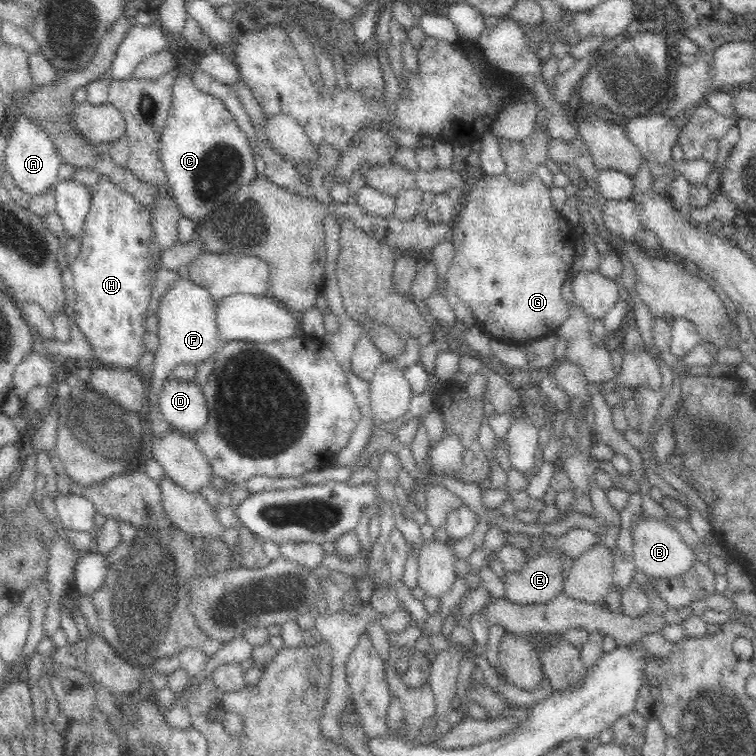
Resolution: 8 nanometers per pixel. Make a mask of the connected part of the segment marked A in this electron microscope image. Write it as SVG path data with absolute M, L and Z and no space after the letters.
M24 115L18 116L12 128L5 132L3 160L12 178L22 190L34 196L56 184L58 168L63 160L54 143Z

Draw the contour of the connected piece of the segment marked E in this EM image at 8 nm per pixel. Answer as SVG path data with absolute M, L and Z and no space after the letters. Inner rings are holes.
M550 547L544 550L542 555L529 558L518 572L505 572L504 575L499 576L505 600L522 606L548 604L550 600L563 593L564 562L570 559L574 558L570 558L562 547Z

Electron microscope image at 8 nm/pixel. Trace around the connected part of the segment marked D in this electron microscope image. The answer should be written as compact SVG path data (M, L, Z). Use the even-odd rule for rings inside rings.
M167 377L157 400L163 418L192 436L205 423L207 404L196 381Z

